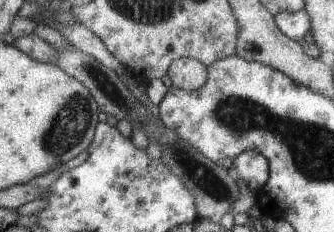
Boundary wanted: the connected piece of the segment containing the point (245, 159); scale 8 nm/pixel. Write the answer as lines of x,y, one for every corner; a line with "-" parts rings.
245,150
232,161
230,172
236,179
242,179
248,189
258,193
268,180
269,166
262,155

